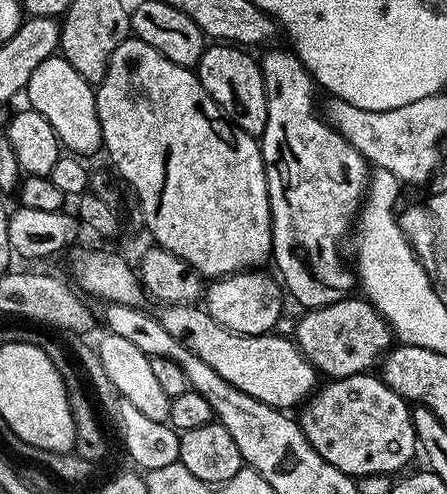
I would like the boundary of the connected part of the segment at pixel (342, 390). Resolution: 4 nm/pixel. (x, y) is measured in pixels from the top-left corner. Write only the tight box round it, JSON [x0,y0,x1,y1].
[298,373,418,477]

